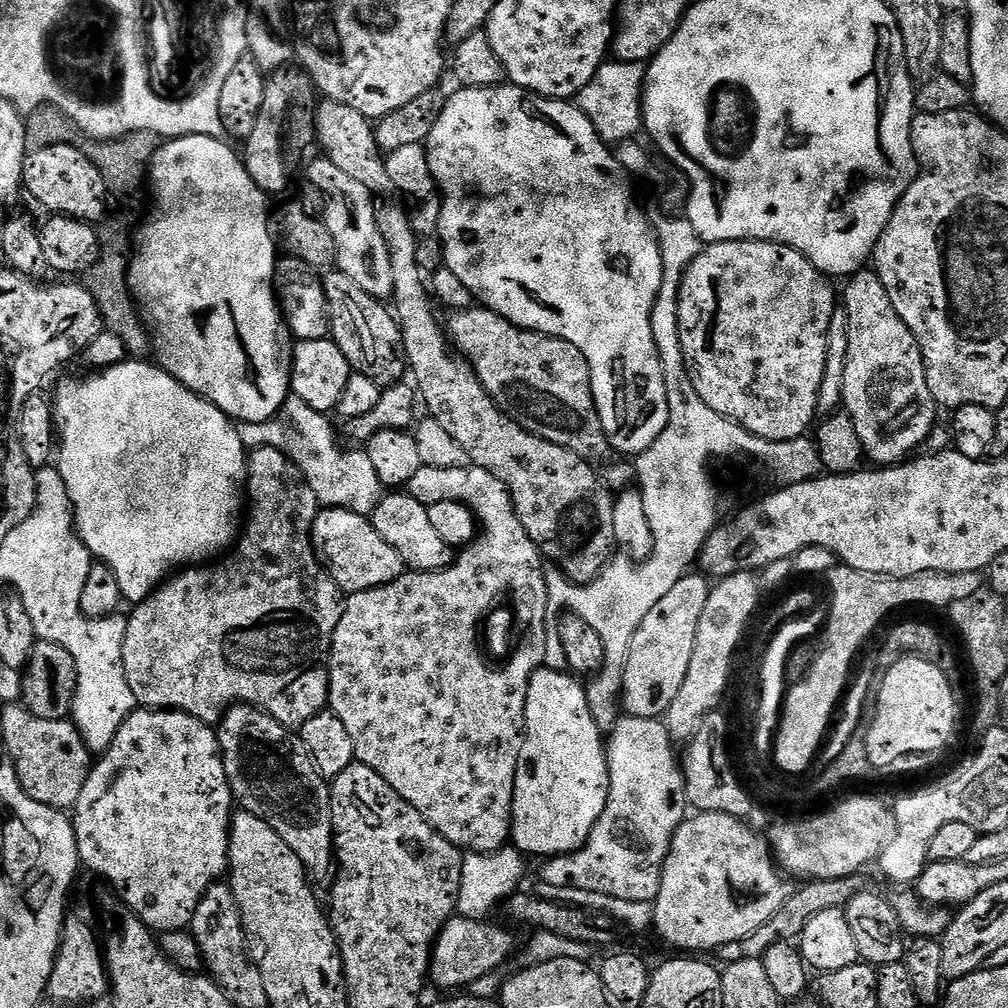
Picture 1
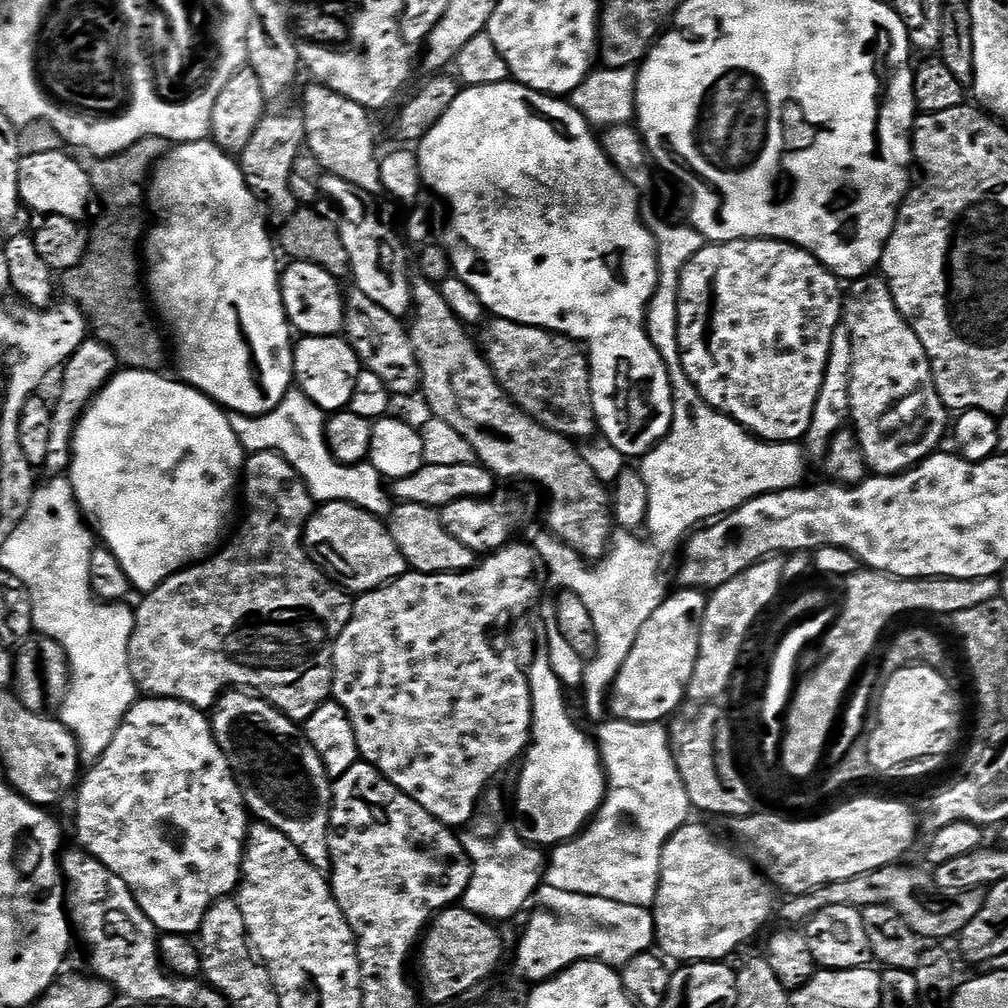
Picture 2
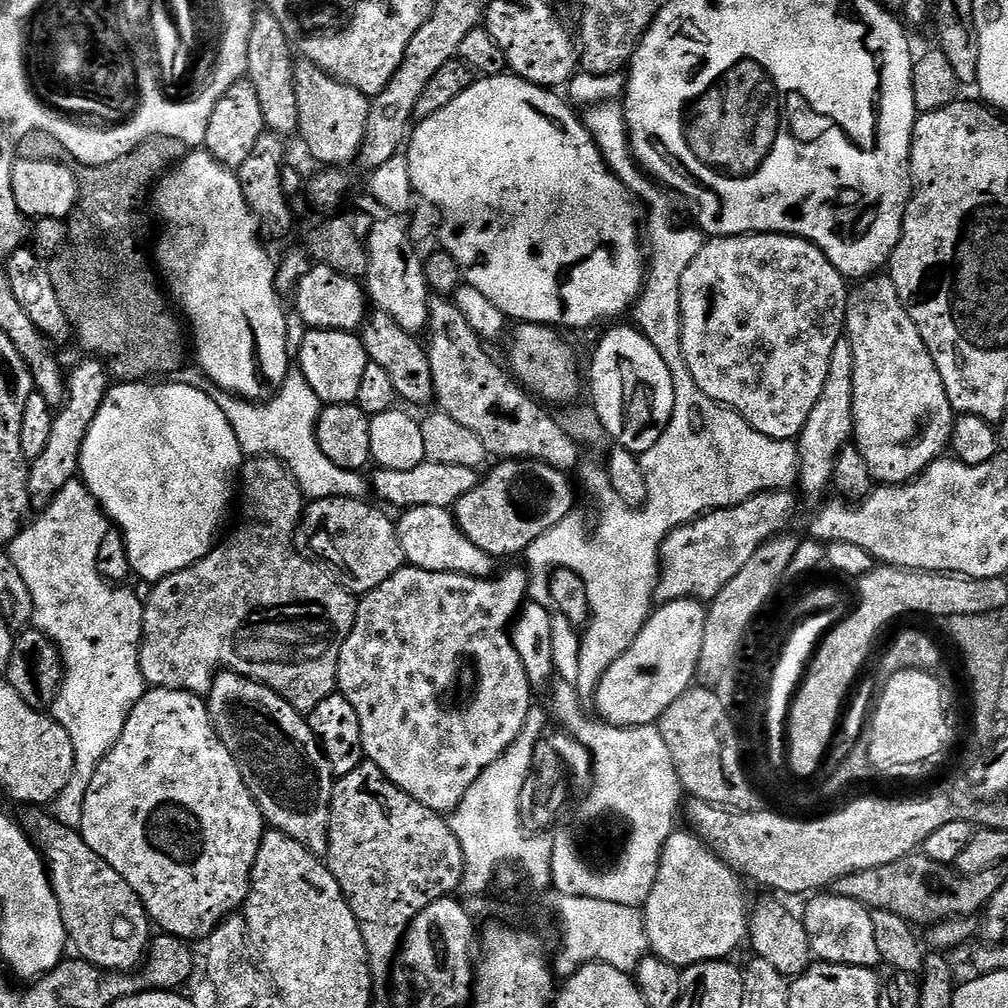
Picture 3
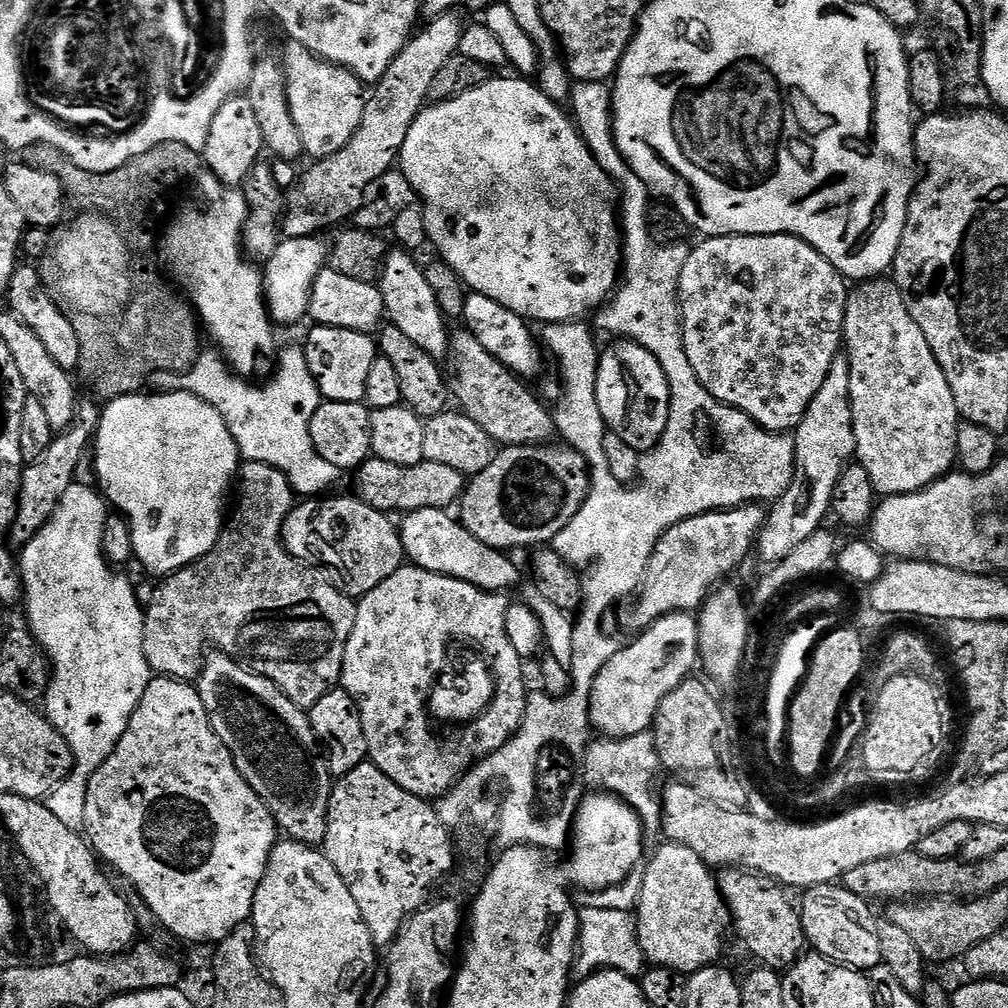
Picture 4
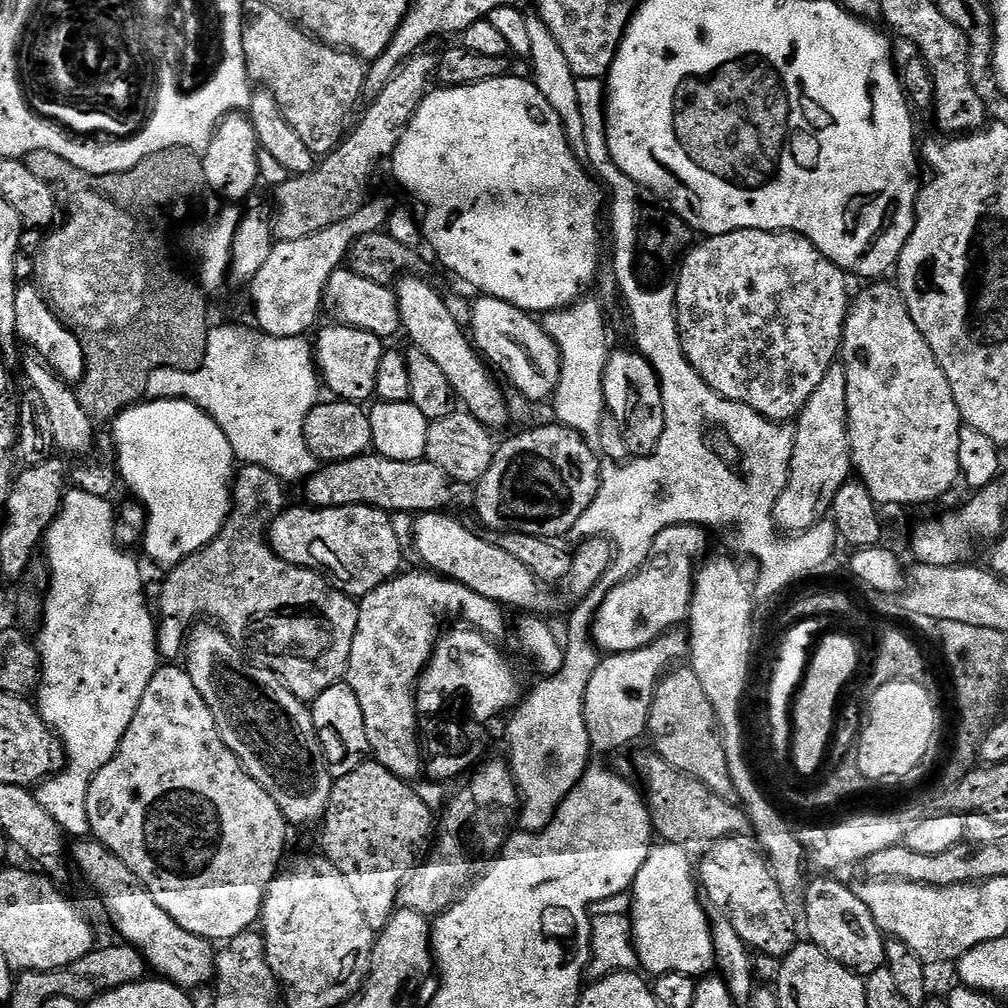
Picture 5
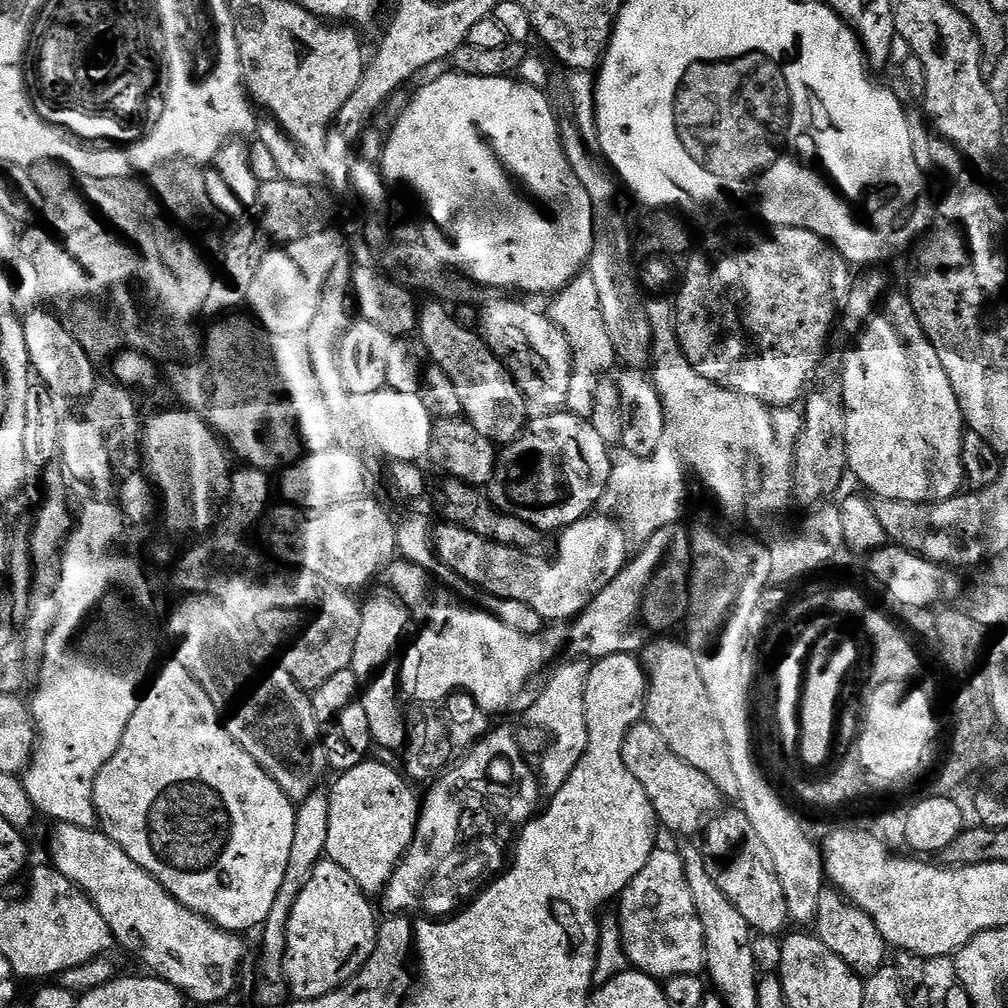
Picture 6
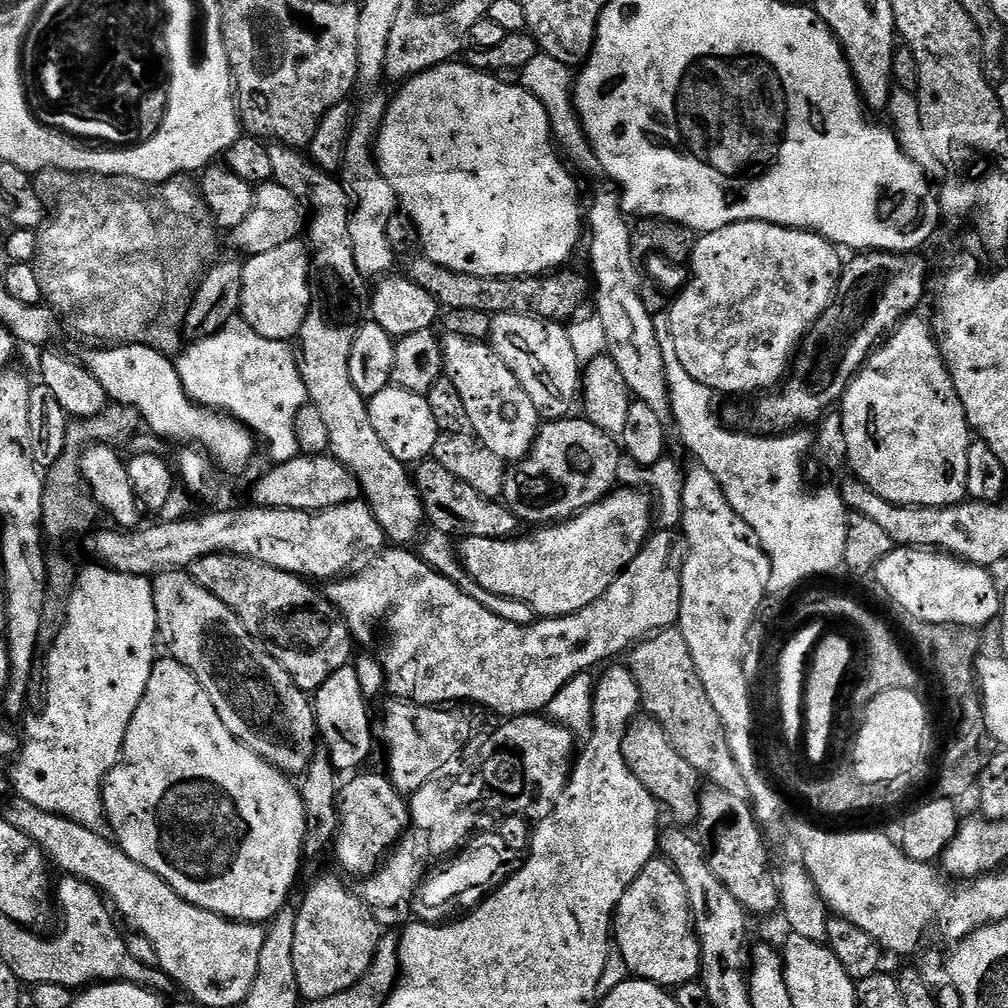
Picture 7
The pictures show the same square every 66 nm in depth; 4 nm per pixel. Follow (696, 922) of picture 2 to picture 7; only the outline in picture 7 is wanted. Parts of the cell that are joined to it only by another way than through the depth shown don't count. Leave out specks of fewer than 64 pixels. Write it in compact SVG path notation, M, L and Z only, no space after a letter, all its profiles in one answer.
M653 858L622 894L614 917L614 944L620 947L617 948L618 954L625 960L629 973L637 980L649 980L661 988L675 990L678 985L699 977L700 944L696 940L692 911L688 909L686 886L682 886L682 878L678 878L676 869L667 860Z

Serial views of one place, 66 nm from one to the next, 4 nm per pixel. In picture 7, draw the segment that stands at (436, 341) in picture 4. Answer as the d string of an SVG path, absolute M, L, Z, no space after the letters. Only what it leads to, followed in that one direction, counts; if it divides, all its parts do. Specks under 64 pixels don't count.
M445 335L442 340L444 358L443 375L454 382L462 403L466 406L469 429L480 443L485 444L498 458L505 462L521 460L532 448L536 435L540 433L542 417L530 402L530 394L522 390L518 378L498 358L491 343Z

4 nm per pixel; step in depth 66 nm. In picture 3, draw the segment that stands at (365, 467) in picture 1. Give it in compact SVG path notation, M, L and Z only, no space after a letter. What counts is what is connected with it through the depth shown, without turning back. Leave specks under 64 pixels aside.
M299 370L289 371L283 386L271 400L242 400L231 392L220 392L215 399L222 414L226 414L226 422L230 422L230 430L234 430L234 438L238 438L241 453L248 458L273 456L282 461L309 501L343 496L358 500L369 495L369 481L365 477L363 480L359 471L336 466L319 449L316 441L316 422L322 405L318 394L310 390L310 382L306 382Z

